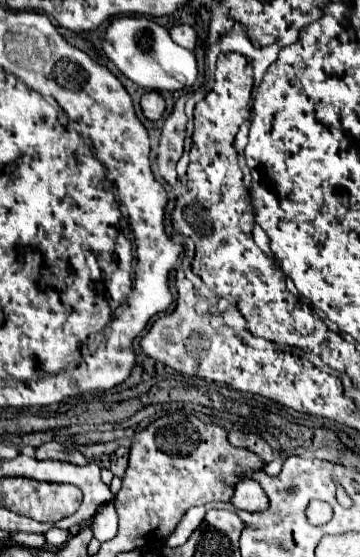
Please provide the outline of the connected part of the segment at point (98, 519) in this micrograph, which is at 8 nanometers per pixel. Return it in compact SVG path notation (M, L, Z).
M101 505L93 517L93 537L103 541L109 541L117 533L117 511L113 505Z

